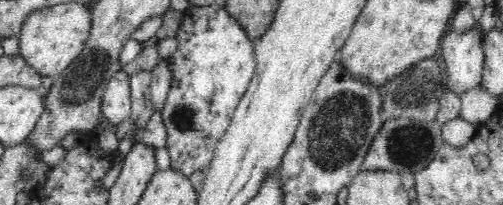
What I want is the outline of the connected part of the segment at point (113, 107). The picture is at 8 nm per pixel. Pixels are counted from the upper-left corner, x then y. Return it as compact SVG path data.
M120 69L107 82L102 96L101 115L112 126L118 126L128 119L131 112L130 76Z

